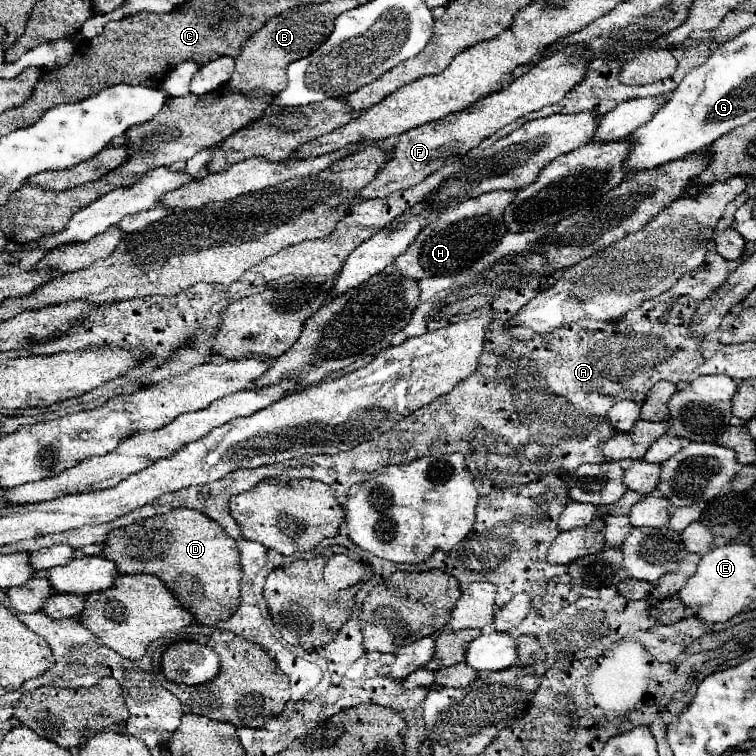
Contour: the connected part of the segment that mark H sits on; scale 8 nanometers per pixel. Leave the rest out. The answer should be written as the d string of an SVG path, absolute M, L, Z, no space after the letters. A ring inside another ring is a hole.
M490 192L488 196L478 196L476 200L464 200L456 204L456 208L448 208L448 212L440 212L422 232L416 236L416 240L410 244L408 252L400 254L392 268L398 270L404 278L422 280L430 276L456 276L464 270L468 270L474 262L484 258L488 252L494 250L494 246L500 242L500 228L502 234L506 232L502 212L512 202L512 196L516 192ZM464 218L464 226L460 228L446 228L450 224L458 224L458 220Z

